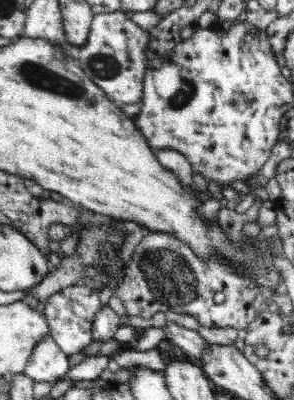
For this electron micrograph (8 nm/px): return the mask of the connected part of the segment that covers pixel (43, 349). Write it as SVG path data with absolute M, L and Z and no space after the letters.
M47 333L39 337L24 368L24 374L34 382L49 382L66 378L68 371L67 356L53 336Z

